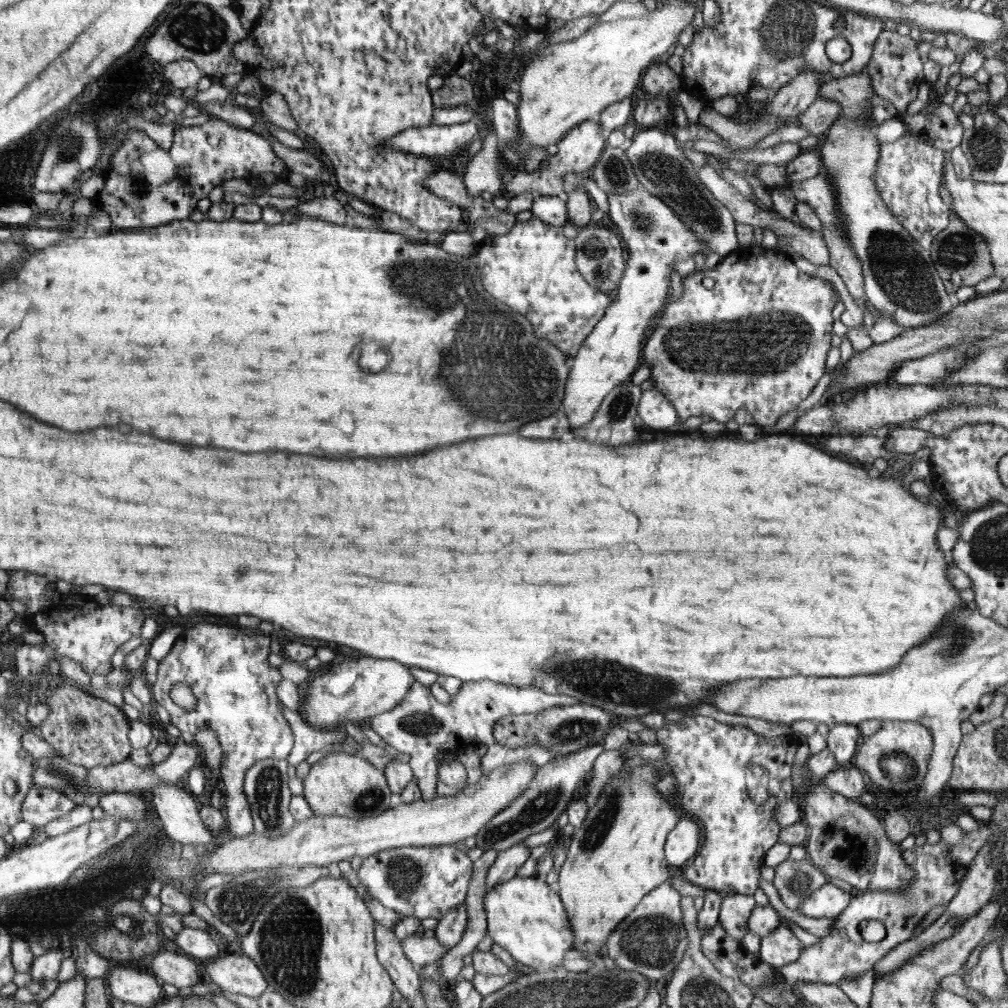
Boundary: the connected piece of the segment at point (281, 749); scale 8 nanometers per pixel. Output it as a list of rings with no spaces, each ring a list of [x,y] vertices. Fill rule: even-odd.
[[[196,624],[194,628],[190,628],[186,632],[181,633],[174,642],[172,650],[168,652],[168,656],[165,656],[162,658],[162,660],[160,660],[156,674],[157,679],[151,686],[154,705],[160,704],[160,706],[164,706],[164,708],[166,708],[168,714],[170,715],[171,723],[176,726],[178,730],[181,732],[190,732],[190,734],[195,735],[201,730],[204,730],[204,727],[210,727],[210,729],[214,730],[214,733],[218,735],[218,741],[220,741],[220,748],[222,750],[222,760],[220,766],[218,767],[218,771],[221,773],[221,779],[218,784],[220,784],[222,796],[226,800],[224,806],[226,808],[227,820],[226,830],[223,833],[223,836],[227,836],[229,838],[244,838],[244,836],[252,834],[252,832],[255,830],[254,817],[251,814],[251,802],[248,800],[247,792],[245,790],[245,777],[247,775],[248,769],[255,762],[258,762],[258,760],[264,760],[264,758],[274,758],[280,760],[284,758],[287,759],[288,755],[290,755],[292,750],[294,750],[294,730],[289,724],[288,712],[286,711],[286,708],[284,708],[282,702],[280,702],[280,698],[278,698],[278,694],[276,692],[276,687],[278,687],[278,683],[280,683],[280,681],[283,679],[283,676],[281,672],[276,670],[276,668],[272,668],[272,666],[268,664],[268,652],[270,652],[270,638],[266,638],[266,636],[254,636],[254,634],[248,634],[248,632],[244,630],[244,627],[242,627],[242,630],[238,630],[238,628],[228,628],[228,626],[214,626],[214,624]],[[174,684],[187,684],[190,686],[194,696],[196,696],[196,708],[187,710],[175,704],[172,699],[170,699],[170,690],[172,690]]]

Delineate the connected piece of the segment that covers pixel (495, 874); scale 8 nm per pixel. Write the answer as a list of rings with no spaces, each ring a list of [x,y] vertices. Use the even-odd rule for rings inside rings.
[[[515,844],[506,850],[499,851],[496,860],[488,869],[486,876],[486,891],[490,888],[499,886],[500,883],[506,883],[516,877],[518,868],[528,860],[530,848],[522,844]]]

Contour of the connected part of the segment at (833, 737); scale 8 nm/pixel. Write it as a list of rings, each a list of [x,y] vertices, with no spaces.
[[[837,724],[833,725],[827,736],[827,746],[832,756],[836,757],[837,765],[842,767],[852,762],[852,756],[856,752],[860,729],[857,725]]]

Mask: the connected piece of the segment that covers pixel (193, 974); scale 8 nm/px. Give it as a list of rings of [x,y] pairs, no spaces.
[[[162,950],[152,958],[152,972],[161,984],[170,984],[178,989],[193,987],[200,982],[198,966],[190,956]]]

